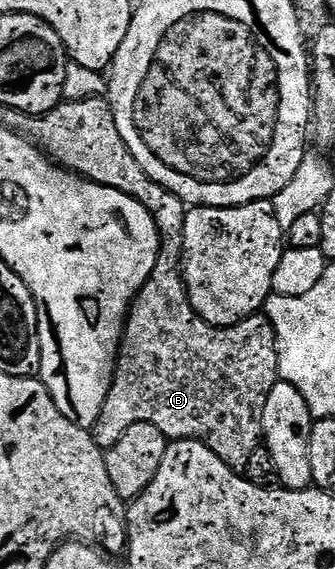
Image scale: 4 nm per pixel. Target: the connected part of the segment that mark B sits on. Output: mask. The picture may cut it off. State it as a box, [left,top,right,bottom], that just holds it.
[25,95,281,469]

